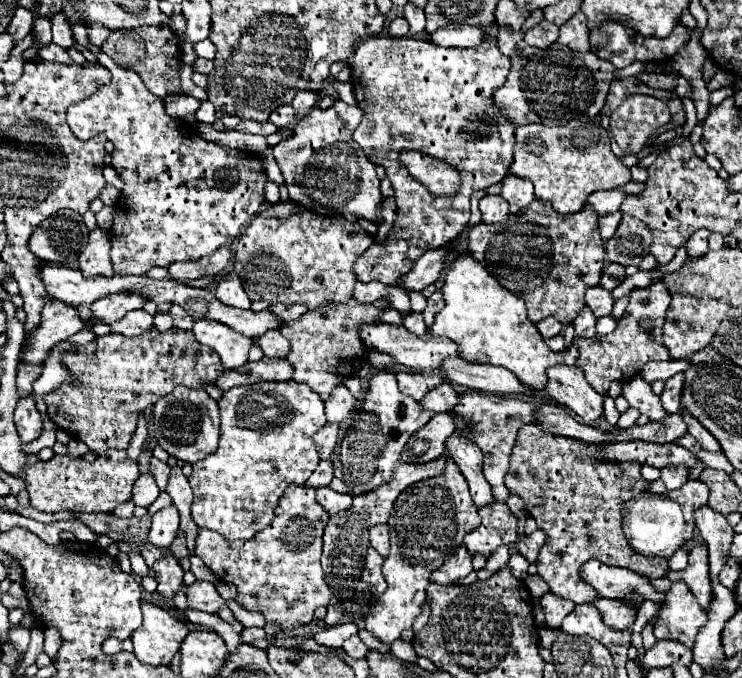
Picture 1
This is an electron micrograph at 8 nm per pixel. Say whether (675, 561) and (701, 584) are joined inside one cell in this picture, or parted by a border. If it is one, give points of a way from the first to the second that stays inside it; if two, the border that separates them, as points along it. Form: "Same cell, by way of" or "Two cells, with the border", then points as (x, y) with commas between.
Two cells, with the border (673, 570), (682, 571), (684, 570), (684, 568), (687, 568), (689, 548)

